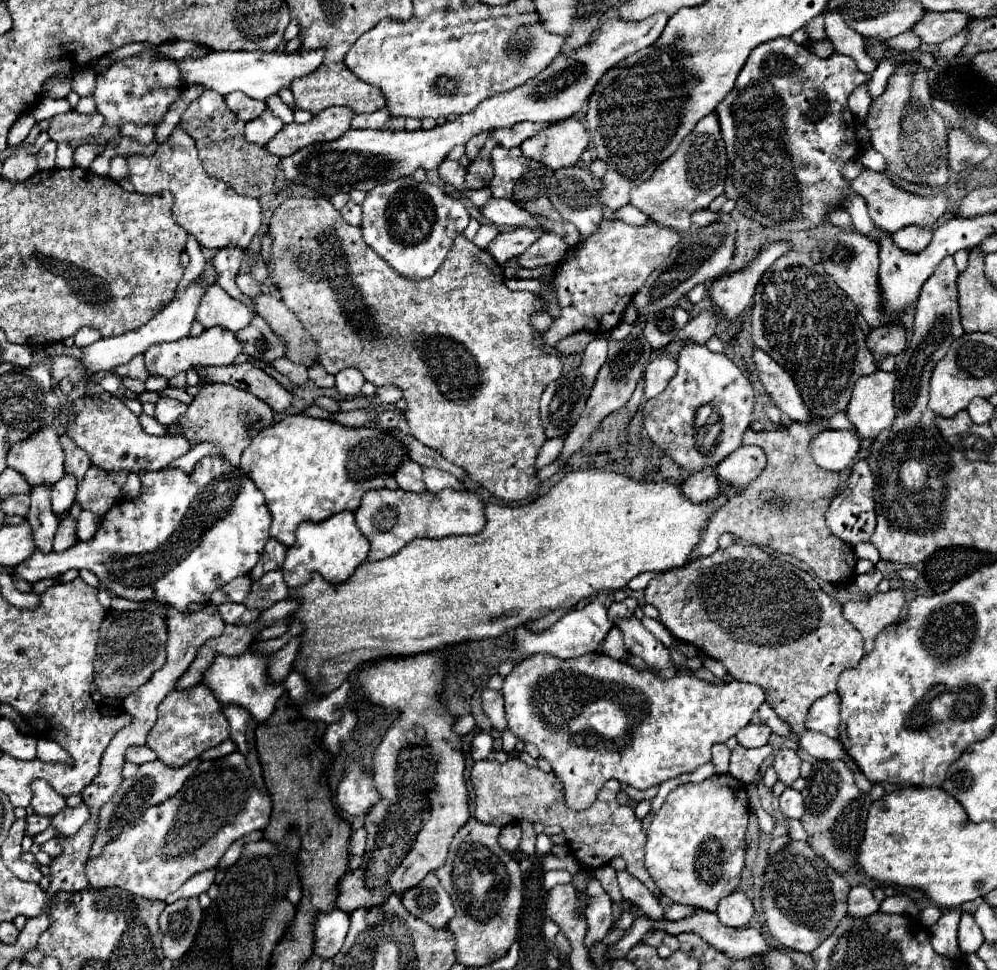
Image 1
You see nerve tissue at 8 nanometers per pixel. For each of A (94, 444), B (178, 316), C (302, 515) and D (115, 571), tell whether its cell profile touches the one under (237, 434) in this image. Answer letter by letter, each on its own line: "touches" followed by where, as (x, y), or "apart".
A: touches (183, 435)
B: apart
C: touches (243, 450)
D: touches (227, 460)

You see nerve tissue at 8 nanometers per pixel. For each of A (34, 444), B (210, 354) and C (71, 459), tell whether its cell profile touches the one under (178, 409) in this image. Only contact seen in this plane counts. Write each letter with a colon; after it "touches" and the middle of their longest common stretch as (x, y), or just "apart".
A: apart
B: apart
C: apart

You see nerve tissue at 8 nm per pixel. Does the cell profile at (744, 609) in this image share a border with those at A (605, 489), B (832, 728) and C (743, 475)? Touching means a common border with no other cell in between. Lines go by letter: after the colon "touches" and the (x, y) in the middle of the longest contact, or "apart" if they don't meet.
A: touches (678, 567)
B: touches (812, 704)
C: apart

